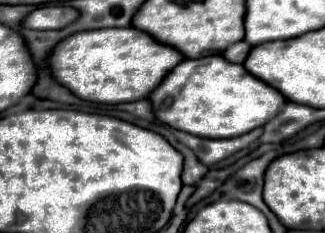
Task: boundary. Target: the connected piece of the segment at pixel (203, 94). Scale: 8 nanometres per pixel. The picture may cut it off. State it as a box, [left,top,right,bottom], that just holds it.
[150,56,286,139]

